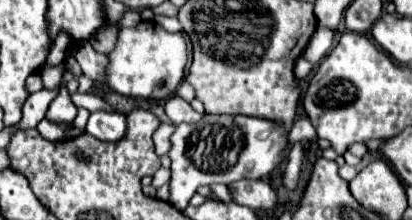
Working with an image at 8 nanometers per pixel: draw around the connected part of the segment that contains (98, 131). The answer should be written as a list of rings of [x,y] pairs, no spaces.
[[[97,110],[91,112],[85,132],[107,142],[115,142],[123,138],[125,134],[125,116],[117,112],[107,112],[107,110]]]

